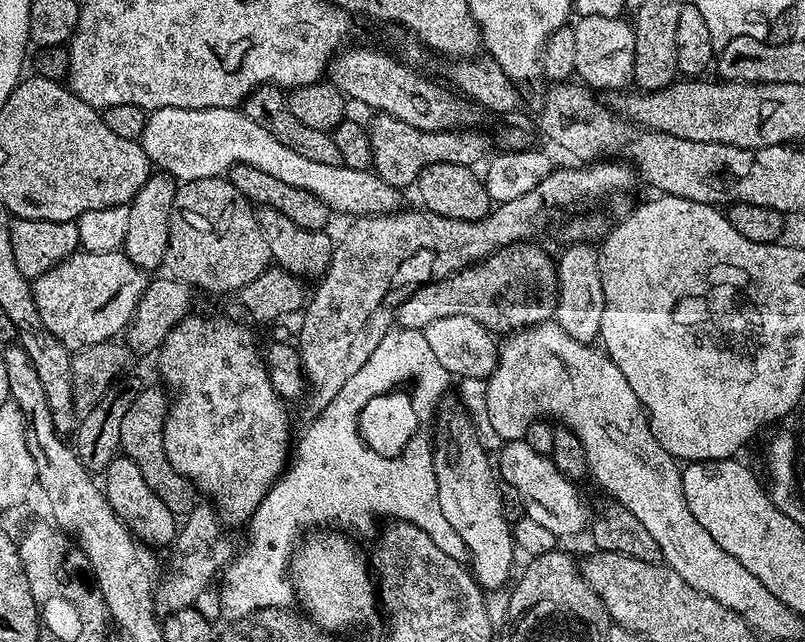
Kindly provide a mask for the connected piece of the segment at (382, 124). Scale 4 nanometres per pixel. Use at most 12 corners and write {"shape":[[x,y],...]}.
{"shape":[[373,115],[372,168],[397,190],[426,166],[476,166],[480,130],[423,132]]}

